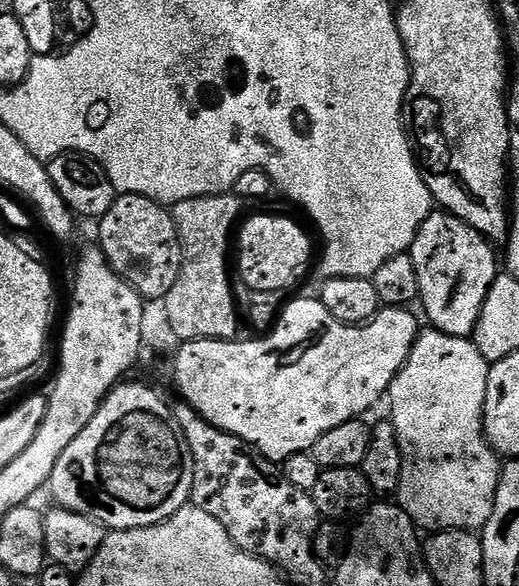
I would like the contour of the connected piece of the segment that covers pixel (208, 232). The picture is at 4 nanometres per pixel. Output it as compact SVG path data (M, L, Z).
M235 192L219 193L209 197L195 197L171 206L172 218L177 231L180 232L180 247L184 251L184 261L180 264L180 274L174 283L174 287L168 292L167 297L163 298L163 301L174 333L181 342L231 341L239 334L236 332L239 331L240 325L242 326L242 318L238 312L233 278L228 278L228 265L230 269L228 244L231 241L233 244L234 228L241 220L240 211L244 206L246 206L245 202L237 197Z

